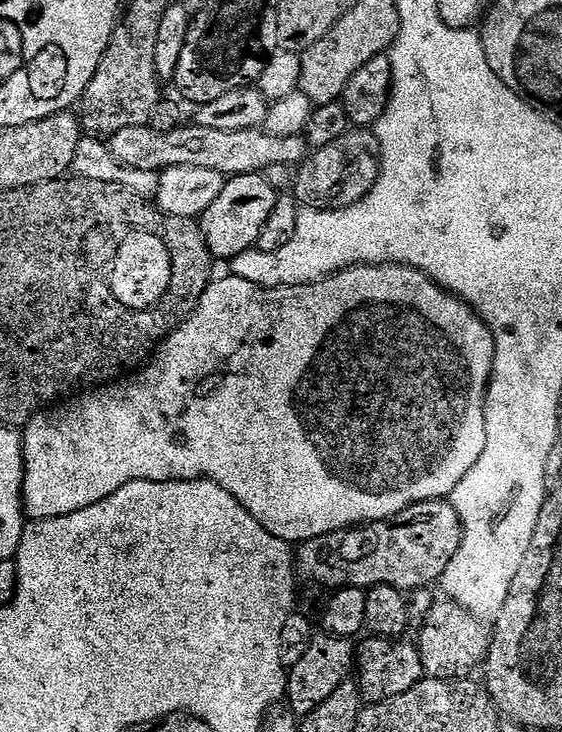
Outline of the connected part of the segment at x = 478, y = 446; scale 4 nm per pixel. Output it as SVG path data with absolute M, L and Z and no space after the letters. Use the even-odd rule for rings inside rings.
M358 264L358 265L356 265L356 267L355 267L355 268L347 268L347 270L346 270L346 271L344 271L344 272L336 272L336 273L335 273L335 274L333 274L333 276L330 276L330 277L328 277L328 279L327 279L327 280L319 280L319 281L318 281L318 282L314 282L314 283L313 283L313 284L303 284L303 285L302 285L302 286L298 286L298 287L297 287L297 288L263 288L263 287L262 287L262 286L258 286L258 285L257 285L257 284L255 284L255 283L254 283L254 282L250 282L250 281L249 281L249 280L248 280L248 277L247 277L247 275L244 275L244 274L227 274L227 275L228 275L228 276L224 276L224 277L222 277L222 278L221 278L221 280L219 280L219 278L218 278L218 279L215 279L215 280L214 280L214 281L213 281L213 282L212 282L212 283L210 283L210 284L209 284L209 286L208 286L208 288L207 288L207 289L205 289L205 291L204 291L204 293L203 293L203 294L202 294L202 296L201 296L201 298L200 298L200 301L199 301L199 303L198 303L198 305L197 305L197 307L196 307L196 308L195 308L195 311L194 311L194 312L193 312L193 313L192 313L192 315L191 315L191 316L189 316L189 317L188 317L188 319L187 319L187 320L185 320L185 321L184 321L184 323L183 323L183 324L181 324L181 325L180 325L180 327L179 327L179 328L176 328L176 329L174 329L174 330L173 330L173 332L172 332L172 333L171 333L171 334L170 334L170 335L169 335L169 336L168 336L168 339L167 339L167 340L165 340L165 341L164 341L164 343L163 343L163 344L161 344L161 345L160 345L160 346L159 346L159 347L158 347L158 348L156 348L156 350L155 350L155 352L154 352L154 355L153 355L153 356L152 356L152 357L151 357L151 359L149 359L149 360L148 360L148 361L147 361L147 364L146 364L146 366L144 366L144 367L141 367L141 368L140 368L140 369L139 369L139 370L136 370L136 371L133 371L133 372L132 372L132 373L131 373L131 374L129 374L129 375L127 375L127 376L125 376L125 377L123 377L123 378L121 378L121 379L119 379L119 380L117 380L117 381L115 381L115 382L113 382L113 383L111 383L111 384L105 384L105 385L103 385L103 386L101 386L101 387L99 387L99 388L93 388L93 389L91 389L91 390L85 390L85 391L83 391L83 392L81 392L81 393L79 393L79 394L77 394L77 395L75 395L75 396L73 396L73 397L71 397L71 398L69 398L69 399L67 399L67 400L65 400L65 401L63 401L63 402L61 402L61 403L59 403L59 404L57 404L57 405L55 405L55 406L49 406L49 407L47 407L47 408L45 408L45 409L43 409L43 410L41 410L41 411L39 411L39 412L37 412L37 414L36 414L36 417L35 417L35 418L33 418L33 420L31 420L31 422L29 422L29 424L28 424L28 425L26 425L26 427L25 427L25 428L24 428L24 429L23 429L23 432L22 432L22 439L23 439L23 441L24 441L24 515L25 515L25 517L27 517L27 519L28 519L28 520L29 520L29 521L33 521L33 520L49 520L49 519L50 519L50 518L62 518L62 517L63 517L63 516L69 516L69 515L70 515L70 514L74 514L74 513L75 513L75 512L77 512L77 511L78 511L78 510L86 510L86 506L94 506L94 502L102 502L102 498L110 498L110 494L114 494L114 493L115 493L115 492L117 492L117 491L118 491L118 490L122 490L122 486L126 486L126 485L127 485L127 484L129 484L129 483L130 483L130 482L134 482L134 481L135 481L135 480L145 480L145 481L146 481L146 482L162 482L162 483L163 483L163 484L165 484L165 483L166 483L166 482L178 482L178 481L179 481L179 480L203 480L203 479L206 479L206 480L209 480L209 481L210 481L210 482L214 482L214 483L215 483L215 484L217 484L217 485L218 485L218 486L222 486L222 490L226 490L226 494L230 494L230 495L231 495L231 496L232 496L232 497L233 497L233 498L235 498L235 499L236 499L236 501L238 501L238 502L239 502L239 503L240 503L240 505L241 505L241 506L243 506L243 508L244 508L244 509L246 509L246 511L248 511L248 513L250 513L250 515L252 515L252 516L253 516L253 517L254 517L254 519L256 519L256 520L257 520L257 522L259 522L259 523L260 523L260 525L262 525L262 527L263 527L263 528L265 528L265 530L267 530L267 531L268 531L268 532L269 532L269 533L270 533L270 534L274 534L274 538L282 538L282 539L283 539L283 540L285 540L285 541L286 541L286 543L287 543L287 544L291 544L291 545L293 545L293 546L299 546L299 545L301 545L301 544L303 544L303 543L304 543L304 541L306 541L306 540L313 540L313 539L314 539L314 538L318 538L318 537L319 537L319 536L325 536L325 535L326 535L326 534L330 534L330 533L331 533L331 532L343 532L343 531L345 531L345 530L347 530L347 529L349 529L349 528L354 528L354 527L357 527L357 526L363 526L363 525L366 525L366 524L374 524L374 523L376 523L376 521L378 521L378 520L389 520L389 519L390 519L390 517L392 517L392 516L397 516L397 515L398 515L398 514L399 514L399 512L401 512L401 511L402 511L402 510L406 510L406 509L407 509L407 508L408 508L408 507L410 507L410 506L411 506L411 505L412 505L412 504L421 504L421 503L422 503L422 502L426 502L426 501L427 501L427 500L442 500L442 499L445 499L445 498L448 498L448 497L451 497L451 495L452 495L452 491L453 491L453 490L454 490L454 486L458 486L458 482L462 482L462 478L466 478L466 474L467 474L467 473L468 473L468 471L469 471L469 470L470 470L470 469L471 469L471 468L472 468L472 467L473 467L473 466L474 466L474 462L478 462L478 458L482 458L482 450L486 450L486 410L485 410L485 409L484 409L484 401L485 401L485 400L487 400L487 398L488 398L488 384L489 384L489 382L491 382L491 380L492 380L492 367L493 367L493 366L494 366L494 354L495 354L495 353L496 353L496 343L495 343L495 342L494 342L494 338L493 338L493 337L492 337L492 332L491 332L491 331L490 331L490 330L489 330L489 329L488 329L488 323L486 323L486 321L484 321L484 320L483 320L483 318L482 318L482 317L480 317L480 316L479 316L479 314L477 314L477 313L476 313L476 312L473 312L473 311L472 311L472 308L471 308L471 306L469 306L469 304L467 304L467 303L466 303L466 301L465 301L465 300L460 300L460 299L458 299L458 298L457 298L457 297L456 297L456 296L453 296L453 295L452 295L452 293L451 293L451 292L447 292L447 290L446 290L446 289L445 289L445 288L441 288L441 287L440 287L440 285L438 285L438 284L436 284L436 283L434 283L434 282L433 282L433 281L432 281L432 279L431 279L431 278L429 278L429 277L428 277L428 275L426 275L426 273L425 273L425 272L419 272L419 270L418 270L418 269L417 269L417 268L411 268L411 267L410 267L410 266L406 266L406 265L405 265L405 264Z

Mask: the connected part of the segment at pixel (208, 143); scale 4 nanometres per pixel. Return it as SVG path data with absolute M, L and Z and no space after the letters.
M195 122L169 132L160 132L151 126L130 126L111 136L110 147L114 158L118 158L122 166L130 166L130 170L161 173L170 166L203 166L205 170L218 170L226 178L264 174L267 168L288 168L291 164L299 166L310 155L303 135L278 138L260 128L206 130Z

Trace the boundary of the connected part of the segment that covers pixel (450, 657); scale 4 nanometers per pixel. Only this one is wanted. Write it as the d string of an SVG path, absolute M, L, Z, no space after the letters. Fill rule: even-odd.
M441 600L436 603L428 612L420 632L416 638L416 645L419 656L422 658L423 670L429 679L434 680L464 680L469 679L485 663L489 646L492 644L491 627L483 620L477 619L472 612L462 606L458 606L449 600Z

